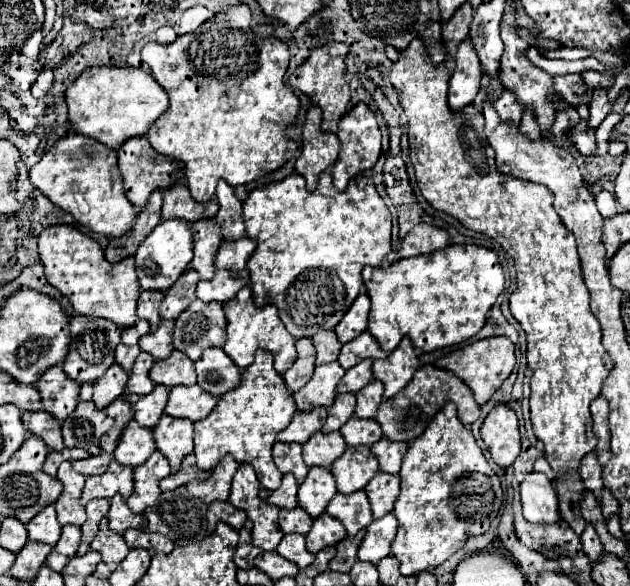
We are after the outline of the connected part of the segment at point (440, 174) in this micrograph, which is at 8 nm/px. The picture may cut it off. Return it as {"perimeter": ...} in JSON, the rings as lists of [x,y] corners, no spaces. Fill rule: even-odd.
{"perimeter":[[[415,38],[405,50],[399,50],[399,58],[393,62],[389,80],[399,94],[399,102],[409,118],[407,134],[411,148],[411,162],[415,168],[417,184],[425,200],[453,218],[457,218],[465,228],[487,234],[494,238],[505,252],[515,260],[517,270],[517,290],[511,294],[511,314],[521,324],[527,334],[527,364],[533,370],[531,376],[531,424],[535,436],[545,444],[545,458],[553,472],[565,474],[567,470],[577,470],[579,460],[595,450],[597,438],[591,432],[589,402],[593,402],[607,372],[613,368],[611,358],[605,354],[601,344],[601,328],[593,312],[589,310],[589,290],[581,276],[581,266],[577,258],[577,246],[573,234],[563,226],[559,214],[553,208],[553,194],[541,186],[509,174],[501,174],[495,168],[495,158],[491,144],[483,134],[483,114],[475,104],[453,112],[447,104],[447,84],[451,72],[445,62],[433,64],[423,42]]]}

